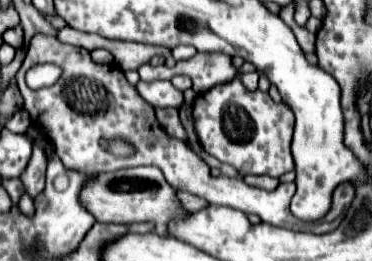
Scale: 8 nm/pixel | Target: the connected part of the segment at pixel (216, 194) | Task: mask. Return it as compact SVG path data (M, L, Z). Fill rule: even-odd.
M39 34L29 40L27 58L21 70L17 72L17 86L23 96L23 108L29 112L33 124L45 130L63 166L75 172L113 172L131 166L157 166L175 190L187 190L207 200L209 204L231 206L245 214L257 214L263 222L273 226L283 226L289 230L311 234L333 232L339 226L343 212L349 208L351 198L355 198L353 182L339 184L333 192L333 206L329 214L319 222L301 222L289 212L289 198L295 192L293 184L279 184L277 190L267 192L245 184L241 178L211 176L209 166L201 158L197 160L195 152L191 152L183 140L177 140L163 132L163 128L157 122L155 108L139 96L135 86L127 82L119 66L95 64L85 48L63 44L53 36ZM37 64L55 64L63 70L63 74L53 86L31 90L25 84L25 72ZM103 136L123 136L137 148L137 152L129 158L115 158L99 146L99 140Z

